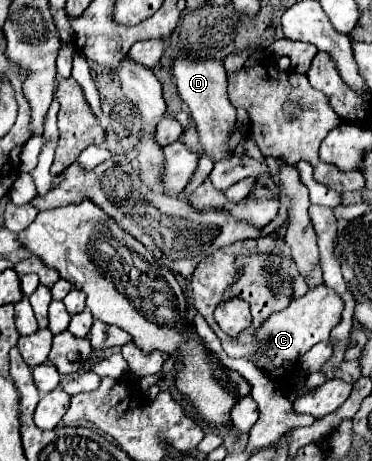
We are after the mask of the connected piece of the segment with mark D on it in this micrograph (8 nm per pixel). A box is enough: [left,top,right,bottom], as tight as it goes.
[172,53,236,161]

